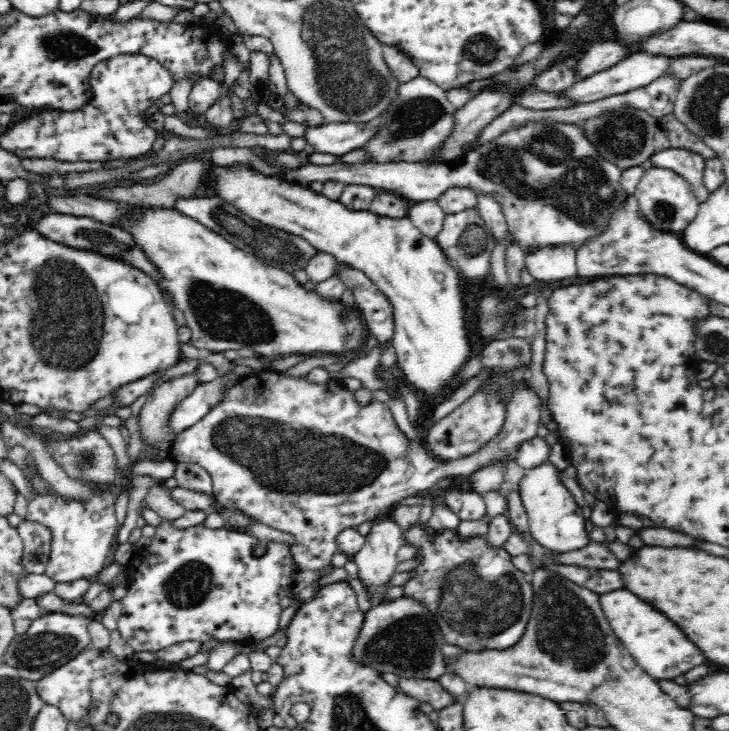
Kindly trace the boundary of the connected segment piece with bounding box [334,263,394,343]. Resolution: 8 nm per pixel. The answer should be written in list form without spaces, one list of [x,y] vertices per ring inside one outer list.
[[[345,263],[336,264],[334,273],[352,289],[355,308],[365,321],[368,331],[374,334],[379,343],[391,340],[394,336],[394,309],[388,297],[372,282],[364,272],[348,267]]]

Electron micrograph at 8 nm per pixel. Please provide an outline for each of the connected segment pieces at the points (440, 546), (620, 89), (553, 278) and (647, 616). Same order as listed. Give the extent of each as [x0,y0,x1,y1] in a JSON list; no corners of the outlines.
[[402,521,534,651],[561,50,674,104],[524,245,577,284],[599,590,704,680]]

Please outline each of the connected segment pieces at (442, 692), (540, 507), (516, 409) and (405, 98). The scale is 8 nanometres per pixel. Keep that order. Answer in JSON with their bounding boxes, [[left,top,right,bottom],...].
[[397,676,455,711],[518,463,590,553],[170,370,542,572],[365,75,455,163]]

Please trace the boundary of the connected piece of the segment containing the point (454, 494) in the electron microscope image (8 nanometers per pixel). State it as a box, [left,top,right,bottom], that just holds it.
[445,487,487,520]

